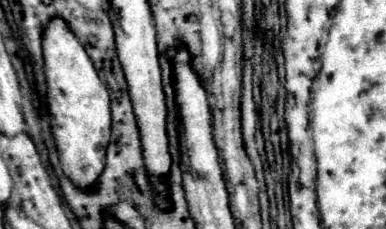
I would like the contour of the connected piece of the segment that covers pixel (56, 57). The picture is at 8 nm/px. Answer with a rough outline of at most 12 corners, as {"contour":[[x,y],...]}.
{"contour":[[64,19],[44,27],[52,133],[76,187],[94,187],[110,93]]}

